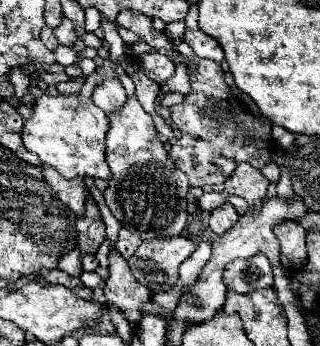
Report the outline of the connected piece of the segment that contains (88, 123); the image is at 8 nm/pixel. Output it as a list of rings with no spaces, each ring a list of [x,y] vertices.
[[[104,21],[104,39],[110,43],[110,59],[104,61],[104,69],[98,73],[92,73],[86,77],[85,83],[80,89],[80,93],[64,97],[52,97],[52,95],[42,95],[38,97],[34,105],[34,115],[24,123],[22,131],[22,141],[24,147],[32,153],[38,155],[38,159],[44,165],[54,167],[62,177],[72,179],[72,177],[94,177],[94,179],[110,179],[110,169],[106,165],[106,131],[108,131],[108,119],[104,117],[106,113],[98,109],[92,103],[91,95],[86,88],[94,88],[104,80],[104,77],[116,77],[114,65],[120,63],[124,57],[124,41],[118,35],[118,25],[114,21]]]

